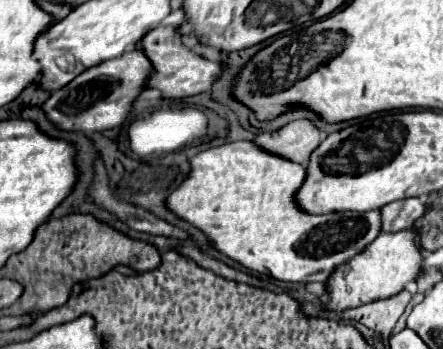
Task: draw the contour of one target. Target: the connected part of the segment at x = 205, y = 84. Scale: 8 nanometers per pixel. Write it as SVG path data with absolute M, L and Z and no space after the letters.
M158 27L148 31L144 39L140 39L140 49L144 51L154 69L144 83L144 89L158 89L164 99L182 99L208 91L222 71L222 65L218 61L206 61L200 55L192 53L188 47L184 47L174 27Z

